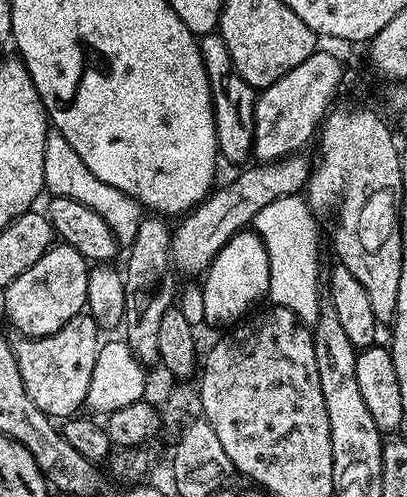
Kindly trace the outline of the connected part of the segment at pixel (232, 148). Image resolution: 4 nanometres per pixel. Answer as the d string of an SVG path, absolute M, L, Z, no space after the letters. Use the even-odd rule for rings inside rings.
M215 32L201 35L200 45L202 47L202 63L210 85L210 95L214 101L214 123L216 124L216 140L221 161L223 163L242 161L245 163L247 161L245 158L249 159L254 149L255 87L249 86L230 65L230 57L221 34Z

